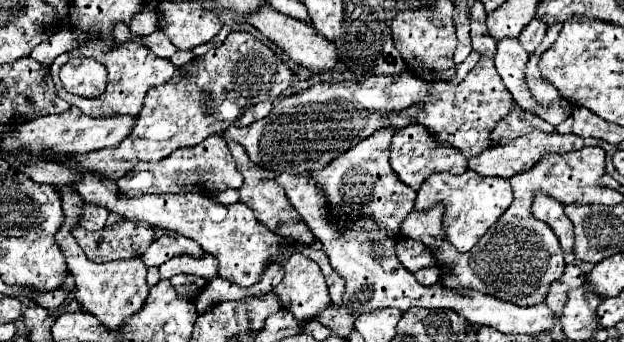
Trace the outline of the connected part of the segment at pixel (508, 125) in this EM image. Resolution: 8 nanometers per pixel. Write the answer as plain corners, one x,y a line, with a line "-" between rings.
517,106
511,110
511,114
491,132
491,142
493,146
499,146
499,144
507,144
511,142
513,138
517,136
523,136
523,134
529,134
533,130
539,130
539,132
553,132
555,128
549,124
549,122
543,122
539,118
535,118
535,114
527,114
523,110
519,110

